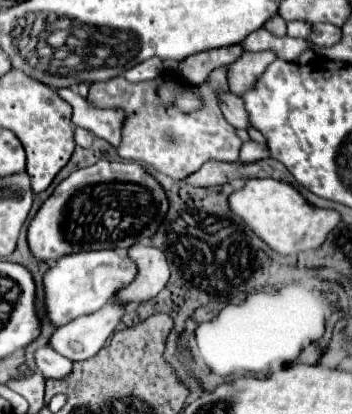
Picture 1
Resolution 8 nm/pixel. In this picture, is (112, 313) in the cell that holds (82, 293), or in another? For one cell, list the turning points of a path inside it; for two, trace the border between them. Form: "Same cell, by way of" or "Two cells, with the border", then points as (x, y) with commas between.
Two cells, with the border (56, 327), (64, 326), (75, 320), (75, 318), (94, 314), (97, 310), (104, 308), (107, 304), (114, 301)

